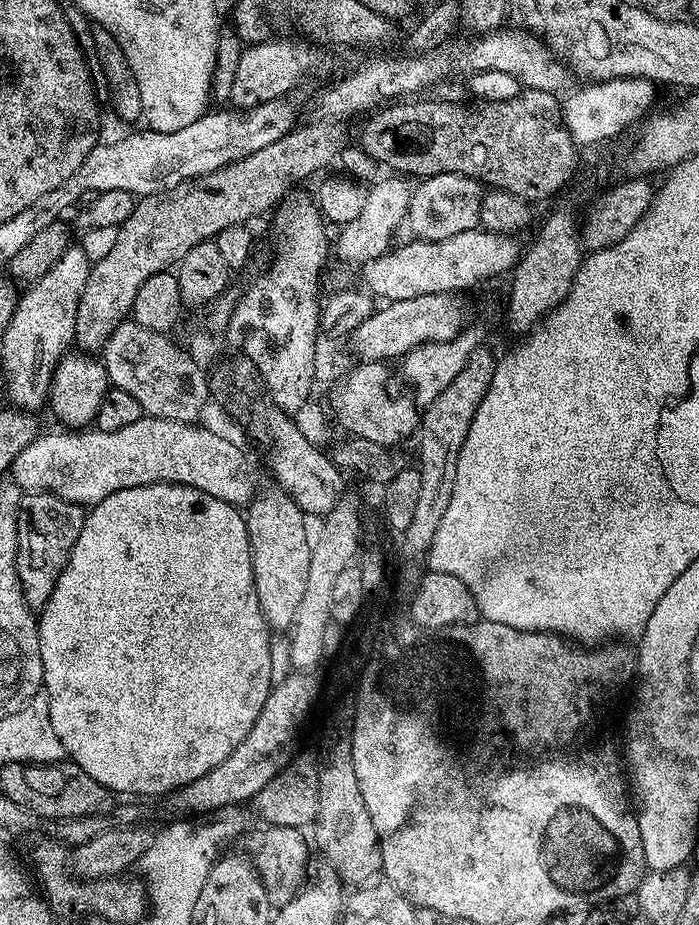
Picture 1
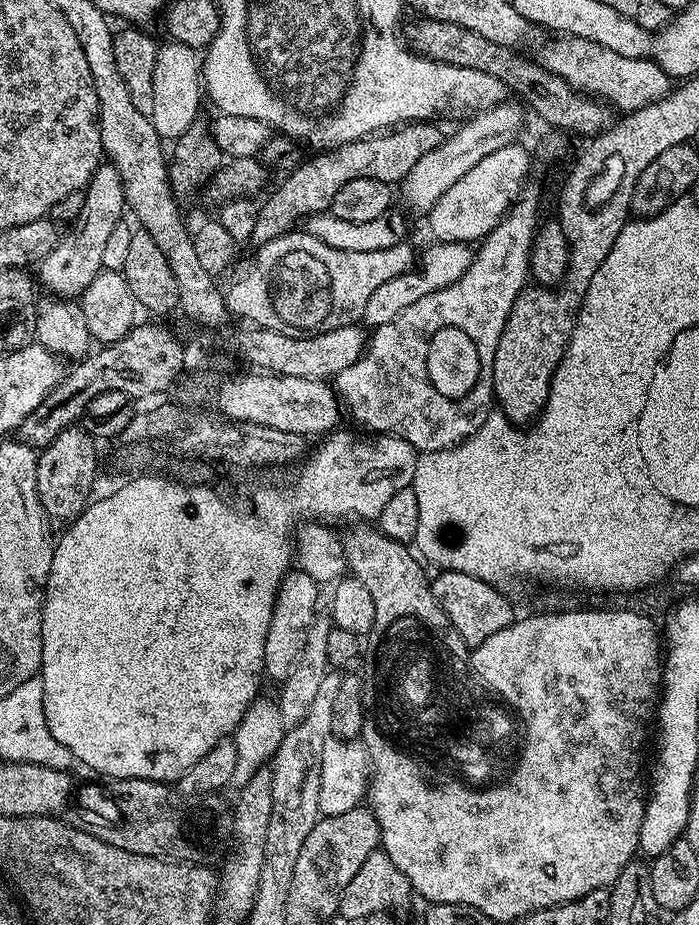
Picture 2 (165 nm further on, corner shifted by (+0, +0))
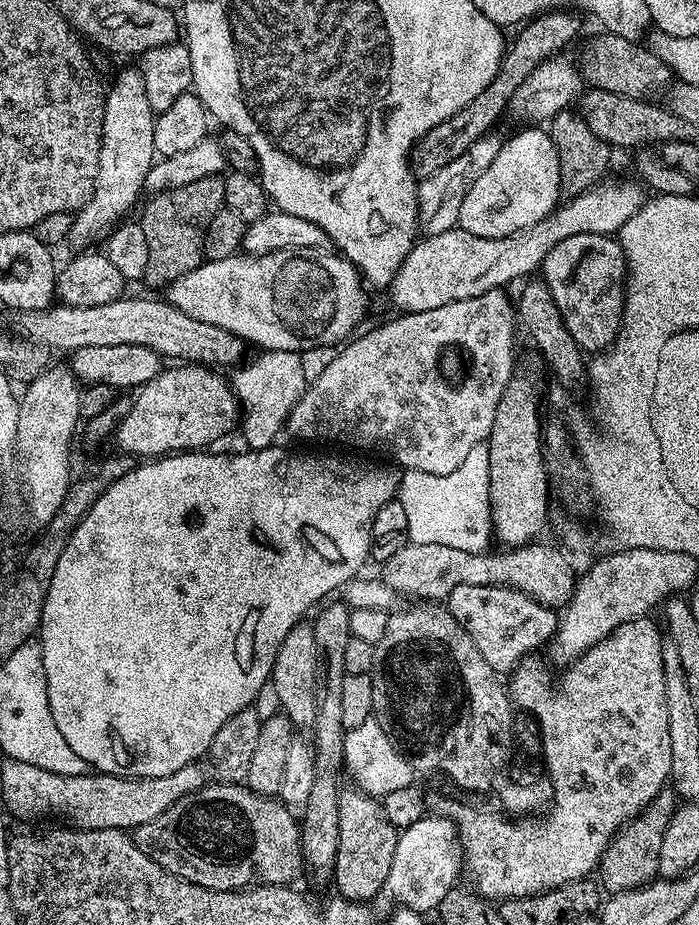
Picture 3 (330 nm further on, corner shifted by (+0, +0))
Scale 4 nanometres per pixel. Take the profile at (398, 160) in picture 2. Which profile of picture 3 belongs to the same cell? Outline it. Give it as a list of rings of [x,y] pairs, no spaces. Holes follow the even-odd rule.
[[[549,10],[542,12],[538,16],[532,17],[519,29],[516,37],[511,37],[510,43],[504,49],[504,57],[500,63],[498,74],[474,102],[470,102],[458,114],[450,114],[446,122],[438,122],[420,140],[412,146],[410,153],[410,163],[413,172],[417,177],[433,176],[438,170],[442,170],[448,163],[454,162],[465,150],[470,150],[478,138],[489,135],[496,124],[496,119],[500,114],[504,114],[508,109],[508,102],[514,96],[514,90],[534,74],[538,65],[545,60],[552,59],[553,56],[561,53],[568,43],[580,32],[581,17],[572,10]]]

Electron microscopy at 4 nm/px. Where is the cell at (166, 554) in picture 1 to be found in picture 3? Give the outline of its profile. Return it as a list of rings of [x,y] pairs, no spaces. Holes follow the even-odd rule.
[[[279,446],[243,450],[244,452],[238,453],[237,456],[219,456],[218,453],[212,451],[193,450],[152,458],[147,462],[137,463],[126,475],[115,480],[98,498],[98,502],[94,502],[94,506],[90,506],[90,510],[81,518],[80,525],[74,530],[74,534],[70,534],[70,538],[62,550],[62,558],[58,558],[58,566],[54,566],[50,586],[44,593],[44,609],[40,615],[38,639],[42,646],[42,658],[46,670],[46,694],[48,695],[50,714],[54,718],[54,726],[58,726],[58,730],[62,730],[62,738],[66,738],[70,750],[74,750],[74,754],[78,754],[78,758],[82,758],[97,773],[108,773],[122,777],[149,776],[150,778],[158,778],[159,775],[172,774],[187,764],[199,761],[207,753],[210,742],[214,742],[214,734],[218,734],[218,730],[222,730],[224,723],[234,714],[238,714],[238,710],[252,706],[262,684],[271,681],[274,658],[278,654],[278,646],[282,646],[282,638],[286,638],[286,634],[290,634],[294,625],[301,623],[307,617],[304,615],[308,611],[311,613],[321,601],[328,598],[323,598],[323,596],[330,595],[332,591],[335,593],[343,588],[345,583],[361,575],[360,567],[366,562],[369,563],[372,551],[370,530],[374,522],[374,514],[378,514],[378,510],[382,510],[382,506],[386,502],[397,499],[400,491],[401,469],[388,462],[371,464],[368,460],[343,460],[340,456],[299,456],[298,453],[287,452],[286,449],[279,448]]]

